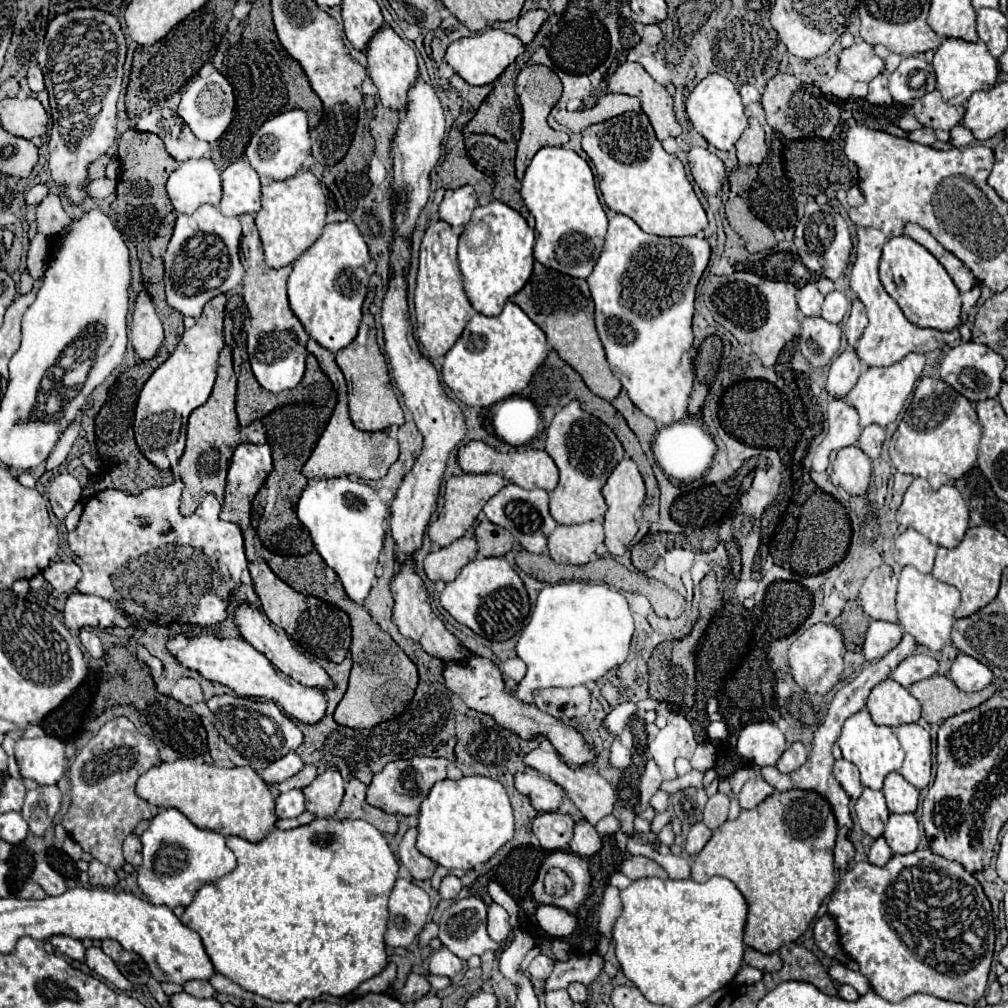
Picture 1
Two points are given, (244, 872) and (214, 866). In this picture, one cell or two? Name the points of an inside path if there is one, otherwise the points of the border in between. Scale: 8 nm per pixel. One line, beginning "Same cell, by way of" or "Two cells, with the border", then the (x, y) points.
Two cells, with the border (205, 884), (214, 883), (216, 880), (221, 879), (223, 875), (227, 875), (227, 873), (235, 869), (236, 857), (231, 850)

